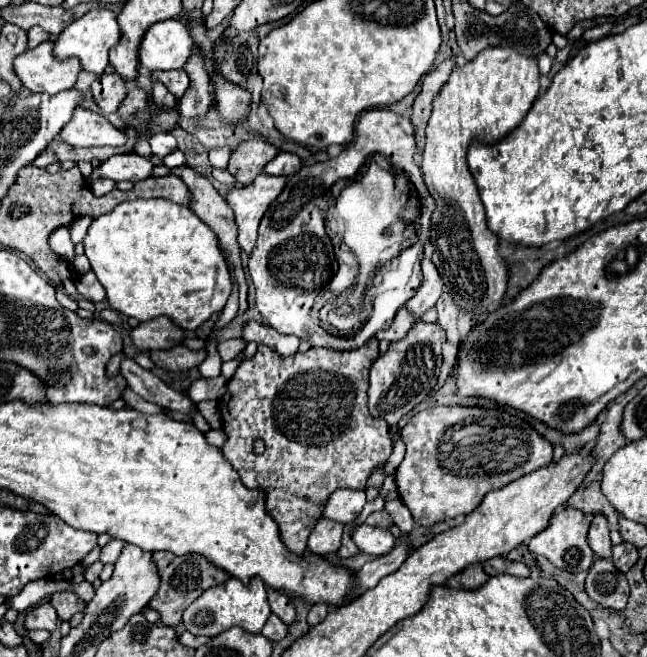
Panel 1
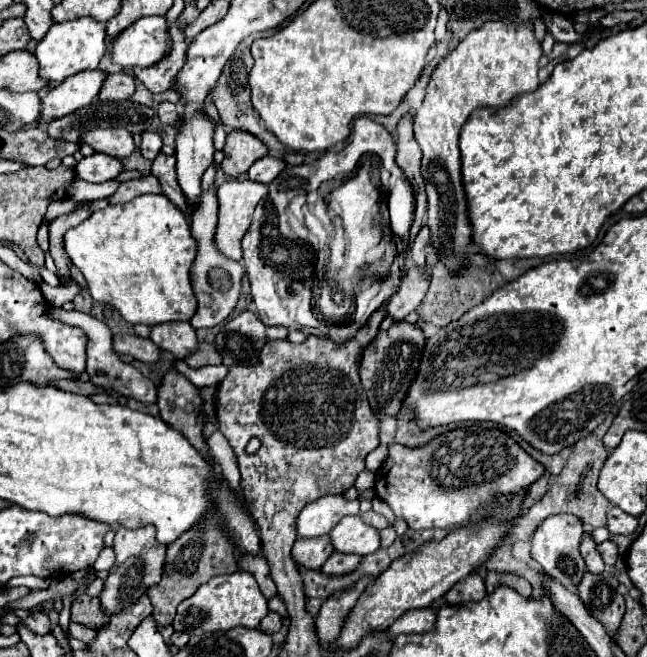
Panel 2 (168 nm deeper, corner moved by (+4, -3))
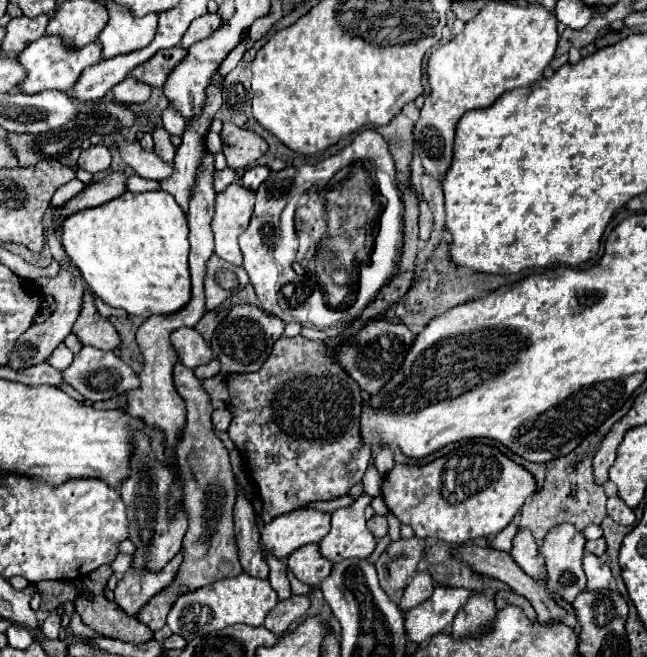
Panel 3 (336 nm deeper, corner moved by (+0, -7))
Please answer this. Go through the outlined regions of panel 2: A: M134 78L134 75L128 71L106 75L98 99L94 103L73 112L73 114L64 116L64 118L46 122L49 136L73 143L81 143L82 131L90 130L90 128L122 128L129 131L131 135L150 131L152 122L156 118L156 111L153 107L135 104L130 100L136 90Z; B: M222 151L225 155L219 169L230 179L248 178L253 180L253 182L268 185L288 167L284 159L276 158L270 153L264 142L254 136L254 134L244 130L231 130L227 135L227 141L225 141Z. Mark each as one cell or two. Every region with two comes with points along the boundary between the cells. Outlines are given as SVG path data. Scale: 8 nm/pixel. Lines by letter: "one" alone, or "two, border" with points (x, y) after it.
A: two, border (129, 99), (122, 99), (120, 101), (97, 100)
B: two, border (270, 154), (257, 159), (248, 168), (245, 177)

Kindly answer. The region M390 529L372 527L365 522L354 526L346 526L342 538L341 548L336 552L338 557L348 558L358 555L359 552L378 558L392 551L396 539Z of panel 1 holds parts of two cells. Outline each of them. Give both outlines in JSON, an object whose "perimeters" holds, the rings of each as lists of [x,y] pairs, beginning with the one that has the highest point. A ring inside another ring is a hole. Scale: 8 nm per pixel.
{"perimeters":[[[[365,522],[357,526],[352,526],[350,530],[351,540],[360,552],[378,558],[392,551],[396,545],[396,539],[391,534],[390,529],[372,527]]],[[[350,524],[349,526],[346,526],[346,529],[344,530],[341,548],[339,548],[336,552],[338,557],[353,557],[355,555],[358,555],[360,552],[359,548],[357,548],[357,546],[355,546],[355,543],[353,543],[353,541],[351,540],[350,530],[352,530],[352,526],[353,525]]]]}

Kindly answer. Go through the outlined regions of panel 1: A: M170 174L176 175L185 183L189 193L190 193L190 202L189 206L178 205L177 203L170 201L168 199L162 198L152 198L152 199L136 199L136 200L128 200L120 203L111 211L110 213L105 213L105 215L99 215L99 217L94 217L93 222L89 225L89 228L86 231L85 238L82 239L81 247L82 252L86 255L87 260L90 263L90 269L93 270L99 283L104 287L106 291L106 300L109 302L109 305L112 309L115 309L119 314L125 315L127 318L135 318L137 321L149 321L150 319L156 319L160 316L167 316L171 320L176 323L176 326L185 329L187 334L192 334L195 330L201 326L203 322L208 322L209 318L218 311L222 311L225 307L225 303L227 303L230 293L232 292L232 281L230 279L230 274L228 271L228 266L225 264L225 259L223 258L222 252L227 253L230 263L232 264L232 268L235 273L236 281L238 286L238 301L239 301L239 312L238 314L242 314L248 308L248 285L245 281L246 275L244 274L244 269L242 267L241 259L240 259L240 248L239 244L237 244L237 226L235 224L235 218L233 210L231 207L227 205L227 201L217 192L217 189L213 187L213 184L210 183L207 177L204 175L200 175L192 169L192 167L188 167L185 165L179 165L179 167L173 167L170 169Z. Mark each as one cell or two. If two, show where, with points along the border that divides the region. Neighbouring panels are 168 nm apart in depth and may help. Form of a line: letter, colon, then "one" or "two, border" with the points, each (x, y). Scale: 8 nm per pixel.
A: two, border (189, 206), (215, 235), (218, 246), (222, 251)

